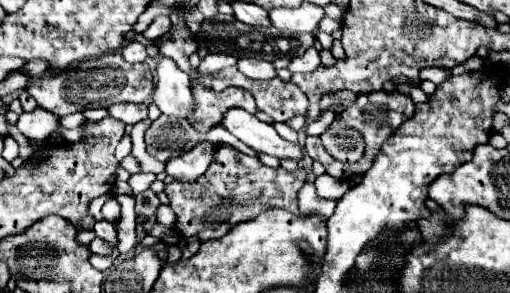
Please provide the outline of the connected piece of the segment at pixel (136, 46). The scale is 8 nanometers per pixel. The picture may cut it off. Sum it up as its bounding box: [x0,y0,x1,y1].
[122,41,148,63]

